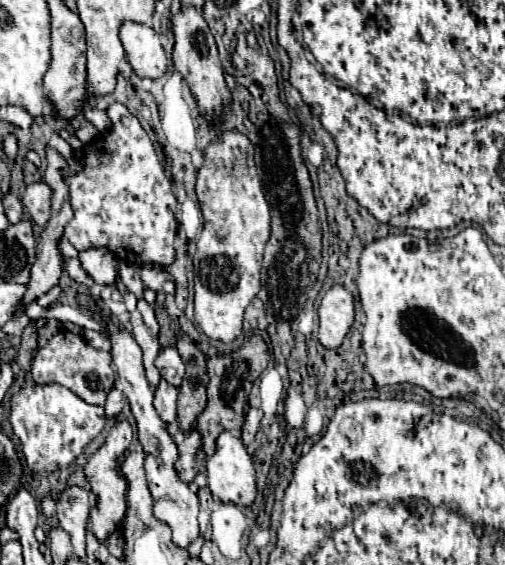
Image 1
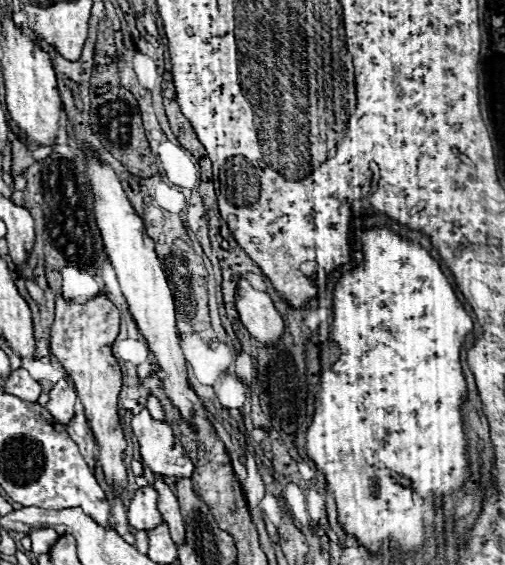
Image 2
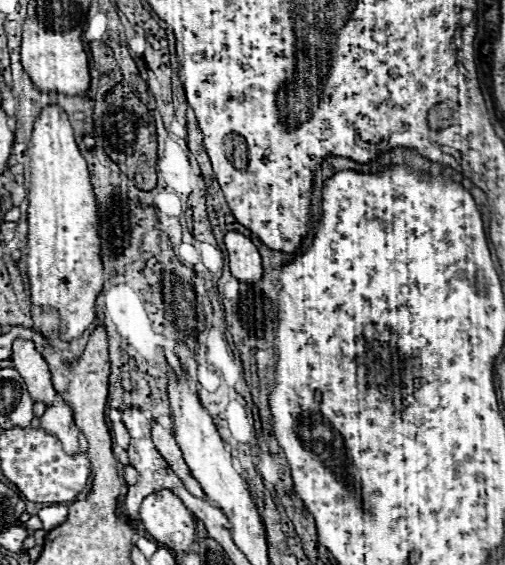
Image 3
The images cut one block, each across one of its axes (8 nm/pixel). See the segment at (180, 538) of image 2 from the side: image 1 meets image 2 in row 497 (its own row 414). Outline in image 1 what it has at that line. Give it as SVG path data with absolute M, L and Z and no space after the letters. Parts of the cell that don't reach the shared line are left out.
M162 378L162 382L158 384L158 388L154 392L154 408L156 408L158 416L168 424L174 422L174 418L176 418L176 396L178 396L178 388L170 386Z

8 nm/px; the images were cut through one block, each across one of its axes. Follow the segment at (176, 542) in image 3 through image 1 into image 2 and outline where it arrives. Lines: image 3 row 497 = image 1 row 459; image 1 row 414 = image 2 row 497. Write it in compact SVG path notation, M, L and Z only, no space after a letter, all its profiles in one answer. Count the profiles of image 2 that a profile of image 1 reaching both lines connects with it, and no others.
M152 486L136 490L128 508L128 522L136 530L152 530L162 524L162 516L158 512L158 492Z

